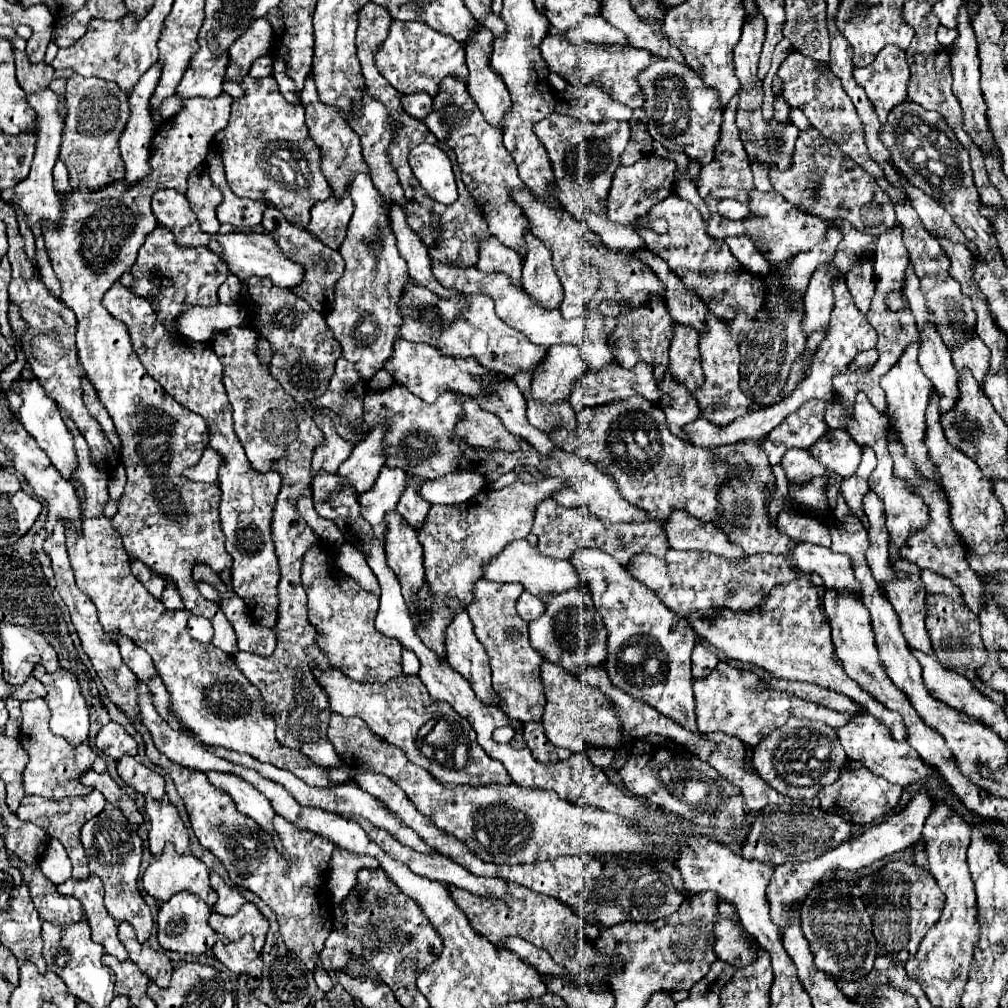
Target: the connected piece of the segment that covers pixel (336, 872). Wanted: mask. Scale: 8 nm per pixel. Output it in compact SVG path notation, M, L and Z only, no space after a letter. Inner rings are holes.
M333 853L329 869L329 891L335 903L341 903L351 887L357 885L357 873L361 869L377 869L379 863L373 857L351 855L351 853Z

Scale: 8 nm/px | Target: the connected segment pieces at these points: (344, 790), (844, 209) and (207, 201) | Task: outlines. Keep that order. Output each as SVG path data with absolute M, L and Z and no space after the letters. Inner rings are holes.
M213 747L213 751L215 751L219 757L223 757L223 759L229 759L229 761L233 761L233 763L251 767L251 769L255 769L261 777L271 779L271 781L283 785L283 787L285 787L285 789L287 789L287 791L289 791L301 805L307 805L307 807L319 807L319 809L323 809L323 811L327 811L327 813L339 813L339 815L343 815L343 817L357 815L357 817L369 821L371 825L389 831L399 843L403 843L403 845L407 845L407 847L411 847L411 849L415 849L415 851L419 851L419 853L437 853L437 851L431 849L431 845L427 845L427 843L425 843L425 841L423 841L411 827L407 827L403 821L399 821L397 813L391 813L391 809L387 809L387 805L383 805L383 801L379 801L377 797L371 797L367 791L359 789L355 783L345 783L345 785L335 785L335 787L311 787L311 785L303 783L299 777L295 777L291 771L287 771L287 769L279 769L279 767L271 765L271 763L261 763L261 761L257 761L257 759L251 757L251 755L241 755L241 753L223 749L223 747Z
M809 127L805 131L799 131L795 151L791 157L791 167L781 171L775 165L769 167L769 181L777 193L781 193L789 203L807 209L809 213L815 213L821 219L835 221L845 219L849 221L857 231L881 235L891 225L895 225L895 209L891 197L877 185L875 177L861 169L851 157L847 157L833 141L825 139L815 127ZM819 169L823 171L821 189L817 193L807 191L807 173Z
M199 165L189 173L185 197L189 199L191 209L195 211L201 229L205 233L217 233L221 223L215 217L215 207L221 203L221 191L211 185L207 167Z

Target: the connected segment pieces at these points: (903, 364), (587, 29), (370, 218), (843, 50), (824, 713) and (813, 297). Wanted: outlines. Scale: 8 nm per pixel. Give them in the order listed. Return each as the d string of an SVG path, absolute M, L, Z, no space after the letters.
M909 345L903 351L903 357L899 357L899 361L889 369L889 373L885 373L881 377L881 389L887 395L887 405L889 405L889 411L891 411L891 419L895 421L895 427L899 429L899 439L901 439L903 445L907 445L905 447L907 455L915 461L915 465L923 473L923 477L929 477L929 481L937 483L935 469L929 465L927 449L923 445L923 437L925 437L925 409L927 409L927 403L929 403L931 383L923 375L923 371L919 369L917 349L919 349L919 345Z
M587 15L575 29L569 29L561 35L567 37L567 41L571 41L571 43L591 41L591 43L603 43L603 45L607 45L607 43L627 45L625 35L621 31L613 29L607 21L603 21L601 15Z
M369 169L353 173L349 193L355 203L355 213L349 221L347 237L339 245L339 253L345 259L345 275L335 287L335 307L327 315L327 325L341 343L343 357L353 361L359 375L369 381L393 355L393 343L401 337L397 331L401 325L397 303L407 281L407 263L397 251L391 221L369 177Z
M835 19L829 21L829 35L831 35L831 59L829 59L829 69L833 71L835 77L841 79L843 87L847 89L855 89L859 91L859 85L855 83L851 71L853 71L853 63L851 63L851 45L847 45L847 39L843 37L843 33L839 33L839 29L835 29Z
M719 661L715 671L711 671L707 677L695 679L693 691L697 701L695 715L697 715L699 731L701 733L721 731L741 739L747 745L757 745L759 741L763 741L763 737L767 737L767 733L785 725L789 717L823 721L825 725L831 725L831 727L841 727L851 717L847 713L837 713L827 707L815 705L811 701L803 701L799 697L777 695L777 693L755 693L755 685L759 685L759 677L753 671L731 667L725 661Z
M831 263L819 265L815 275L809 281L807 293L805 293L805 317L803 317L803 333L809 337L817 331L827 331L827 321L833 311L833 291L831 291L831 279L837 277L837 271Z

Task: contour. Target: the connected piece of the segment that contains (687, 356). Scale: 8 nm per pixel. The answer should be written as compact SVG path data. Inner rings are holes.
M675 325L675 335L669 349L669 371L675 381L683 383L691 393L703 385L699 333L687 325Z

